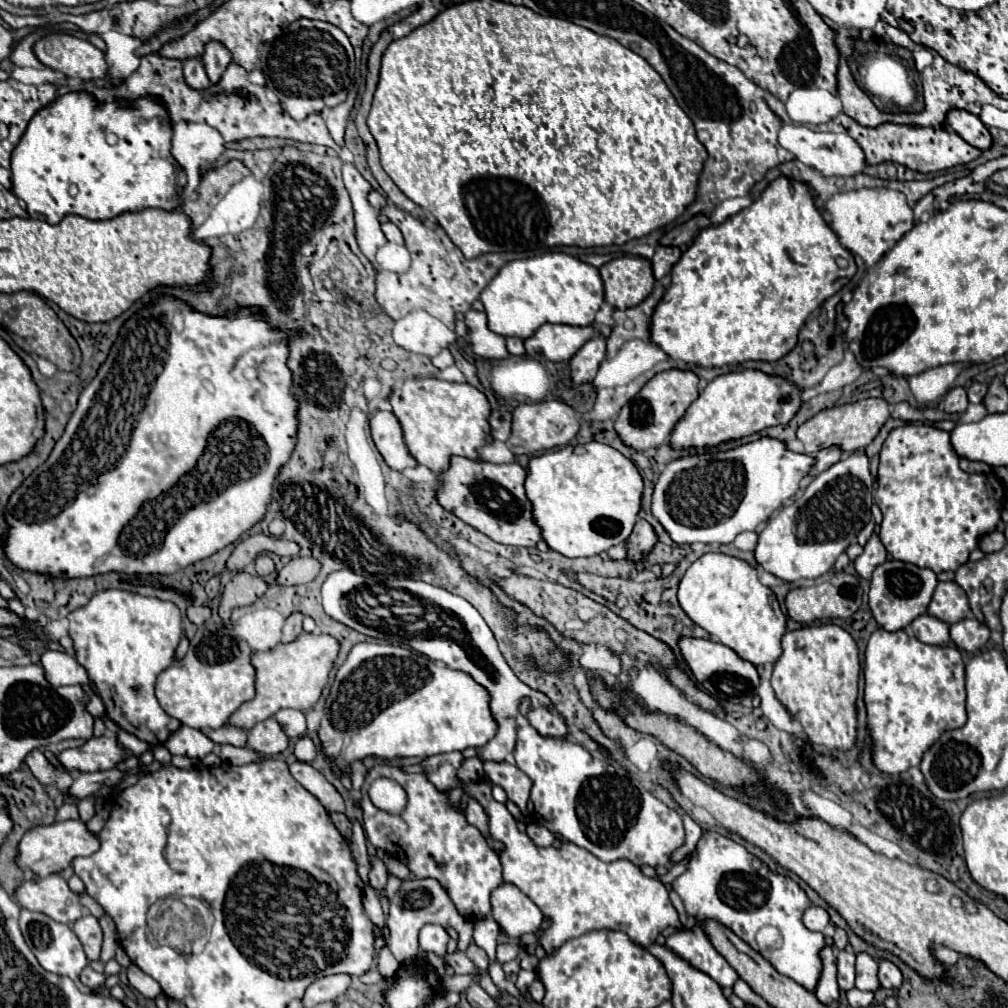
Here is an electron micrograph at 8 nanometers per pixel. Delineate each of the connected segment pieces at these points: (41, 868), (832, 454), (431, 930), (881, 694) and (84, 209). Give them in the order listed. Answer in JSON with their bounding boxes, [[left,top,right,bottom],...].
[[18,820,100,876],[810,446,844,476],[420,924,450,956],[864,628,966,774],[12,92,186,224]]

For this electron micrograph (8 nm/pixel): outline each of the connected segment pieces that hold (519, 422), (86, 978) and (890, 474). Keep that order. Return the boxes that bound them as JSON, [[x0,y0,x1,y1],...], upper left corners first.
[[506,400,580,454],[80,964,106,990],[874,424,1006,574]]

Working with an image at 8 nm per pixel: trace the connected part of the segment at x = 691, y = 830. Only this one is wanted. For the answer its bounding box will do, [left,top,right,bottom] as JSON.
[671,804,702,864]

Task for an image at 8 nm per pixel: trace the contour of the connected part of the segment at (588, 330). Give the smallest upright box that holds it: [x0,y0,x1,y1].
[524,324,594,362]

